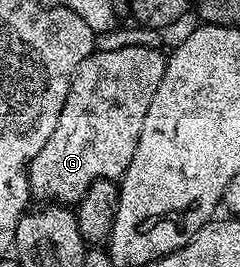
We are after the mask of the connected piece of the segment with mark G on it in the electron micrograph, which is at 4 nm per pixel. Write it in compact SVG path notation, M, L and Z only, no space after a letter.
M114 47L111 51L95 50L93 55L82 62L78 72L74 74L70 92L64 101L56 133L52 133L48 145L44 145L28 171L30 189L37 198L39 195L46 199L42 201L57 200L62 205L74 205L84 197L92 181L121 180L136 153L140 129L144 129L144 116L148 114L148 105L152 105L152 97L156 97L156 89L160 89L166 60L167 56L161 55L154 47Z

